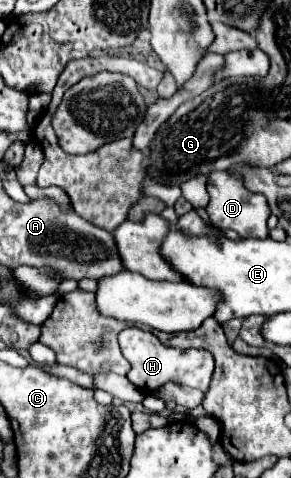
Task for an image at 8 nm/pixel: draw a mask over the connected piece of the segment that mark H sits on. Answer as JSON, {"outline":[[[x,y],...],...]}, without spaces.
{"outline":[[[126,327],[122,335],[118,335],[120,347],[130,347],[126,357],[132,363],[130,373],[126,375],[140,391],[144,393],[156,393],[166,383],[178,383],[186,387],[194,387],[200,391],[208,391],[210,377],[214,371],[214,357],[204,349],[172,349],[164,347],[156,335],[150,331],[142,331],[138,327]]]}

